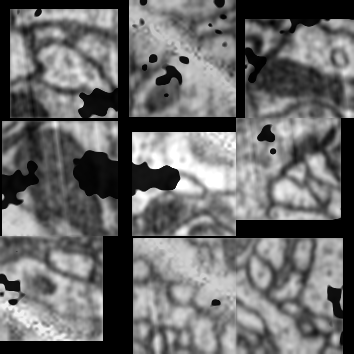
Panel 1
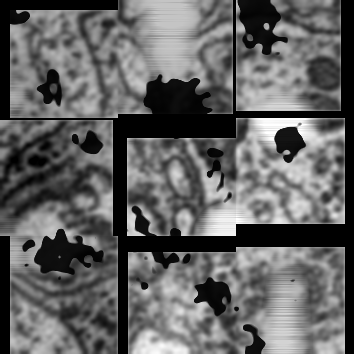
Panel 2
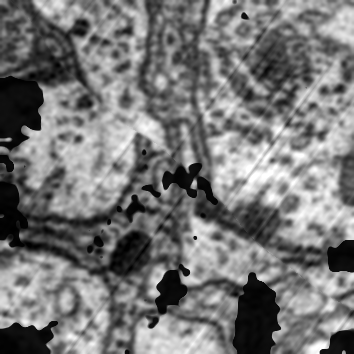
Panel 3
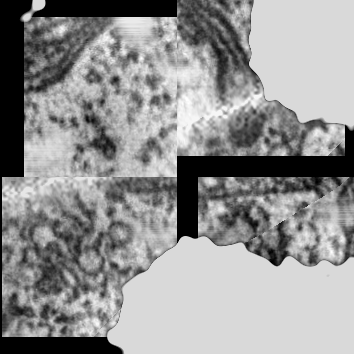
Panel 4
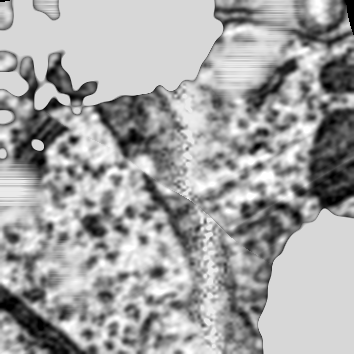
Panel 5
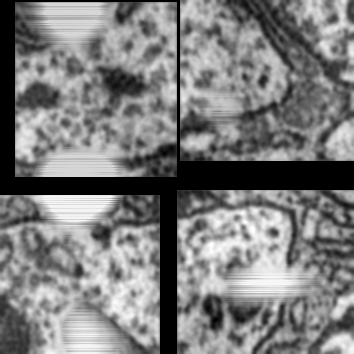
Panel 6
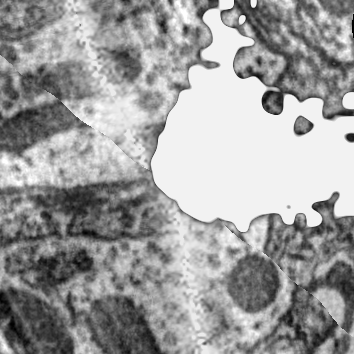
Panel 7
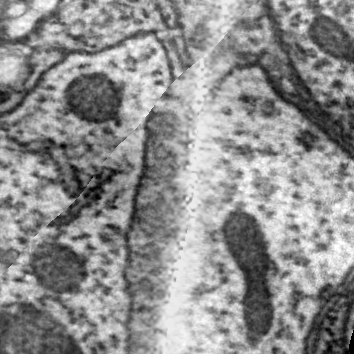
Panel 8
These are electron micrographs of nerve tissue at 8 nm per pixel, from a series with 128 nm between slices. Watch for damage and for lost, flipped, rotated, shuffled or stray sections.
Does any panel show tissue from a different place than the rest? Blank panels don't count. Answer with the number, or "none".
1

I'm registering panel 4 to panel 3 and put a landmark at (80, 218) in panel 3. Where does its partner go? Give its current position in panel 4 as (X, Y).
(193, 86)

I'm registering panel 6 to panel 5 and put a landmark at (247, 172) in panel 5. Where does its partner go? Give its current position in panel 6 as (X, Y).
(126, 270)

